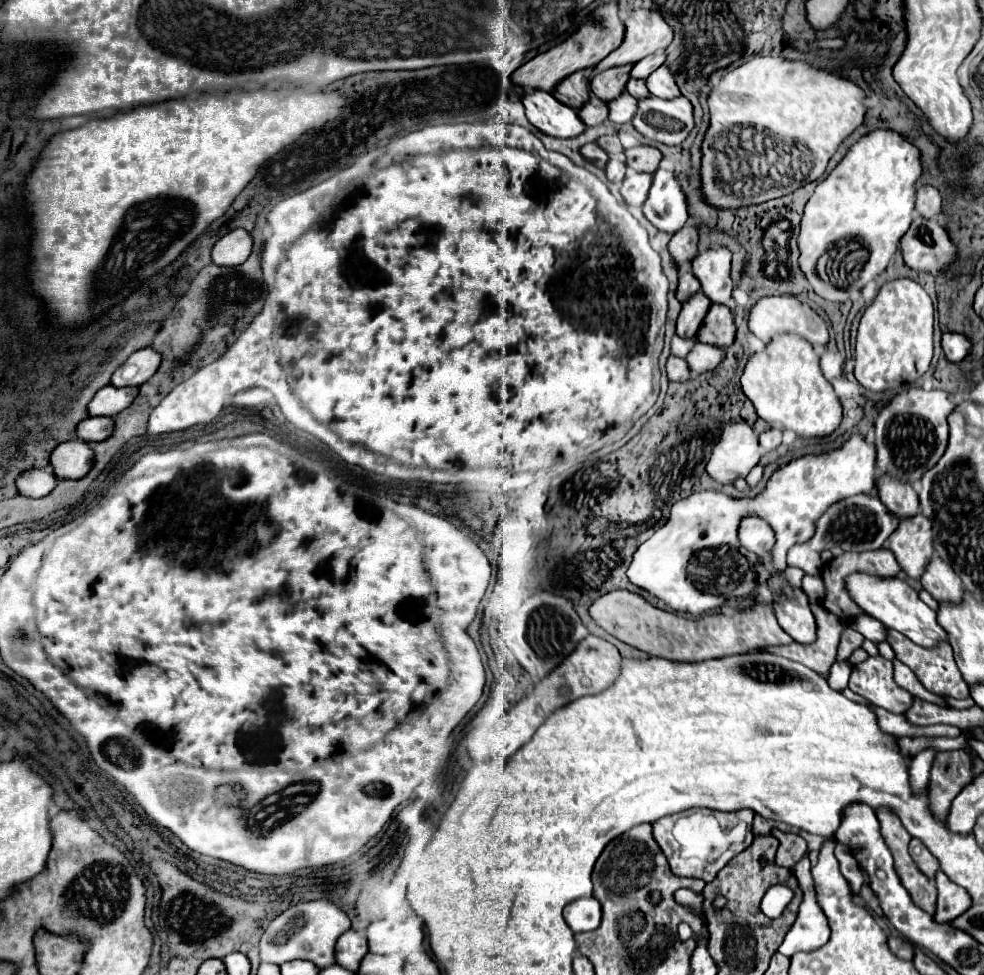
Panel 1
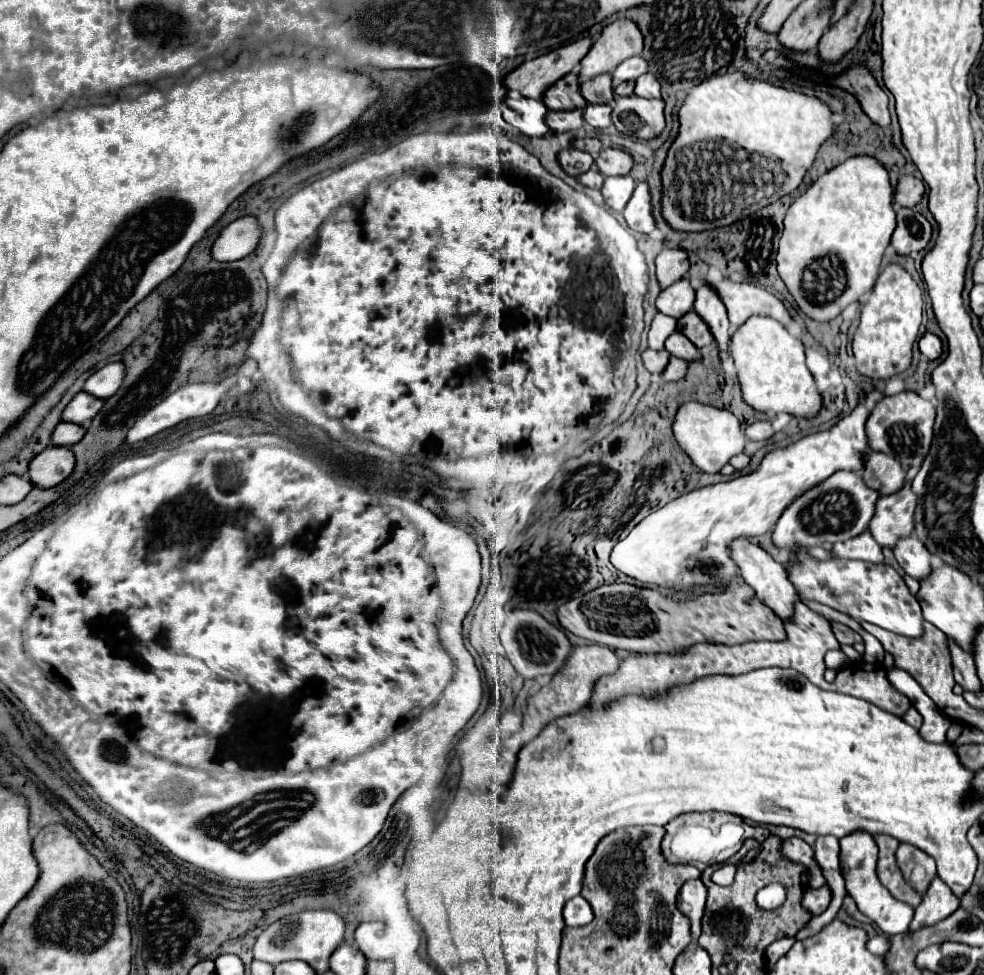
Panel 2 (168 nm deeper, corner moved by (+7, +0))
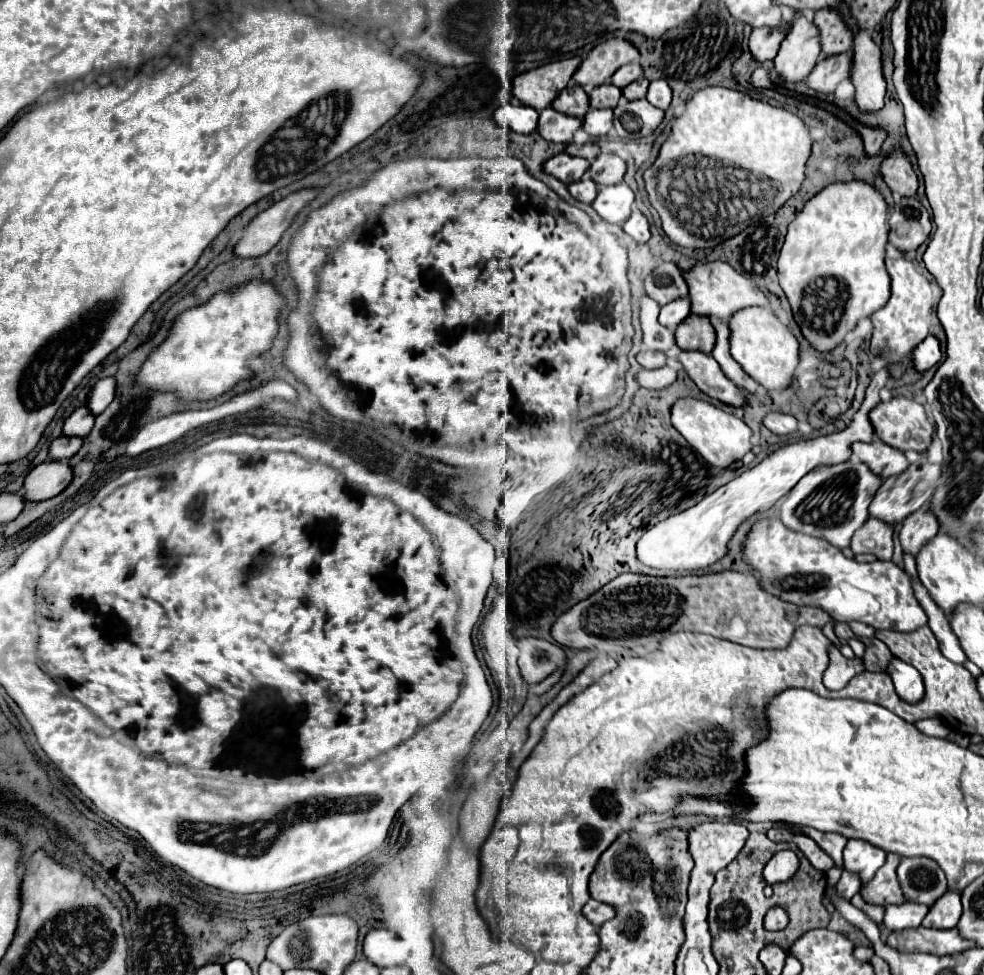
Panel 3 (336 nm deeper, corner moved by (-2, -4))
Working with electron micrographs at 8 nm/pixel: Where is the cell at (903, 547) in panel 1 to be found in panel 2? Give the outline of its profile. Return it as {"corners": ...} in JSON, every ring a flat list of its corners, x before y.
{"corners":[[910,484,892,496,878,498,876,514,870,522,870,534,882,548,894,548,898,540,910,538,914,532,914,510,916,494,910,490]]}

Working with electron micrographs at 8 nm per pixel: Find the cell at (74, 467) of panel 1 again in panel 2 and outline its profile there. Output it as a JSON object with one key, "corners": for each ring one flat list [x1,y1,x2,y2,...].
{"corners":[[48,446,30,462,30,480,42,488,54,488,64,482,76,466,74,452,64,446]]}

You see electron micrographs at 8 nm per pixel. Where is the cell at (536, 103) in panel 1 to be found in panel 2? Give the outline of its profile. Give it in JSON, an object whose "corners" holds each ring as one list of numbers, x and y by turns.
{"corners":[[508,98,502,102,504,120,526,136,546,136,550,132,546,124,546,112,548,108,540,100]]}

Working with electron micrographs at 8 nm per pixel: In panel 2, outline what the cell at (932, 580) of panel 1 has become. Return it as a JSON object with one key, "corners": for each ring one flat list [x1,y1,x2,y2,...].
{"corners":[[914,536,898,542,898,548,894,548,894,556,898,564,904,568,904,572,918,582,922,582,932,574,932,564,930,564,932,556,926,550,926,546,922,546,922,542,918,542,918,538]]}

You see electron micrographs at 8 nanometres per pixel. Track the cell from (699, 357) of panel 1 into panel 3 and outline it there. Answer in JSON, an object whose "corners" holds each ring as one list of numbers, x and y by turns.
{"corners":[[663,366,657,370,639,370,639,374,635,374,635,380,641,388,651,388,651,390,661,390,665,386,669,386,671,382,675,382,677,370]]}

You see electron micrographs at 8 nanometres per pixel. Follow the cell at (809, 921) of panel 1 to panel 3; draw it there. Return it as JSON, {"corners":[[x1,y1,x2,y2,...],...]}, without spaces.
{"corners":[[843,870,843,876,841,876,839,884,837,884,837,894,843,896,843,898,847,898,847,900,851,900,851,896,859,892,859,886,861,886,859,874]]}

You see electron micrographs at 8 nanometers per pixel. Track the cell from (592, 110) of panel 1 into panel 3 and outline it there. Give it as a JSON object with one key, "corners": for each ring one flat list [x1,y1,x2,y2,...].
{"corners":[[543,108,539,112,539,120,537,120,537,132,547,142,569,144,579,126,581,126,581,122,577,118,565,116,553,108]]}

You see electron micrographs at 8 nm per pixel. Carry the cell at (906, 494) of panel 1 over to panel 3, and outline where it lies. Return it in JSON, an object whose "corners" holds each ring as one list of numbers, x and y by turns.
{"corners":[[881,440,853,442,851,452,855,452,855,456,859,460,863,460,867,466,871,466,871,470,875,474,879,474,881,478,901,474,909,466,907,458,899,450,895,450,893,446,887,446]]}

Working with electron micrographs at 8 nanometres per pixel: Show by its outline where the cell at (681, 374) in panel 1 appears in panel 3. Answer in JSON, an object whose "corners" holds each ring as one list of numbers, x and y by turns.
{"corners":[[641,350,641,352,637,352,637,362,643,366,643,368,661,368,661,366,665,366,665,362,667,362,667,358,665,358,665,354,663,352,649,352,649,350]]}

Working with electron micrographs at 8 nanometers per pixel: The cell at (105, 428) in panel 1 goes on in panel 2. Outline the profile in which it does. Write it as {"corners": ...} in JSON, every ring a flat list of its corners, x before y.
{"corners":[[60,422,52,434,52,444,54,446,74,446,80,442,86,434,84,426,72,424,72,422]]}

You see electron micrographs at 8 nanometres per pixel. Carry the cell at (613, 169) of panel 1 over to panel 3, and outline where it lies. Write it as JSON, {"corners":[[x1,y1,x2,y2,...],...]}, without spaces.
{"corners":[[583,176,581,180,573,182,567,186,569,194,579,200,579,202,585,202,585,204,591,204,595,200,595,194,597,194,597,188,595,188,595,182,591,182,589,176]]}

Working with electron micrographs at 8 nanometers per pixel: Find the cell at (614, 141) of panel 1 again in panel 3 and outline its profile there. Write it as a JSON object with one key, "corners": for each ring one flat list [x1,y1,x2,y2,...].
{"corners":[[569,142,563,152,569,154,569,156,581,156,581,158,585,158,587,162,593,162,593,160,597,158,597,154,599,154,599,146,593,144,593,142,587,142,587,144]]}

